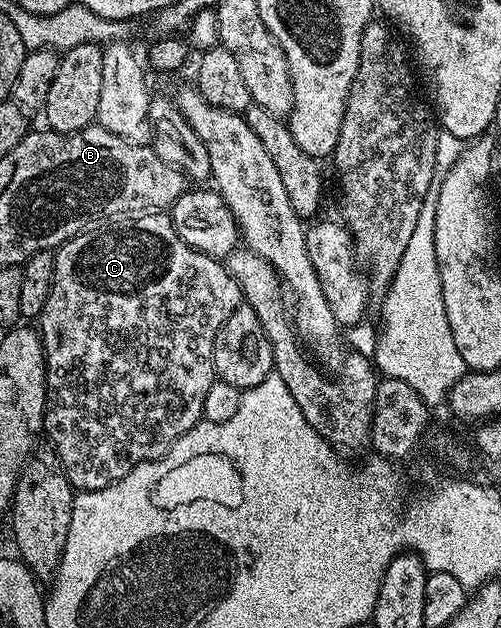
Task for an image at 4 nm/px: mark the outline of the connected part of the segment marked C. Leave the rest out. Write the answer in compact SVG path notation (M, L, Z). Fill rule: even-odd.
M147 212L137 216L130 216L121 224L102 224L97 228L91 228L75 238L69 238L67 242L62 243L53 251L54 256L54 279L52 280L52 288L48 292L48 300L44 304L40 317L37 319L36 326L42 336L42 345L46 348L46 417L44 419L44 434L50 437L49 445L52 447L54 455L60 460L60 464L64 468L64 472L68 476L70 485L78 492L89 492L99 490L100 488L108 488L118 478L123 478L128 472L132 472L132 468L136 468L136 464L141 462L151 462L157 458L162 458L170 451L170 446L180 436L184 436L184 432L188 432L198 422L203 421L202 409L204 408L204 396L208 396L208 388L212 388L212 384L216 381L214 372L214 345L216 344L216 332L224 324L224 320L228 320L228 316L232 316L232 312L236 312L238 306L243 305L242 289L236 284L236 280L226 270L225 265L219 259L206 255L196 248L192 248L183 238L179 236L174 227L174 221L166 212Z

